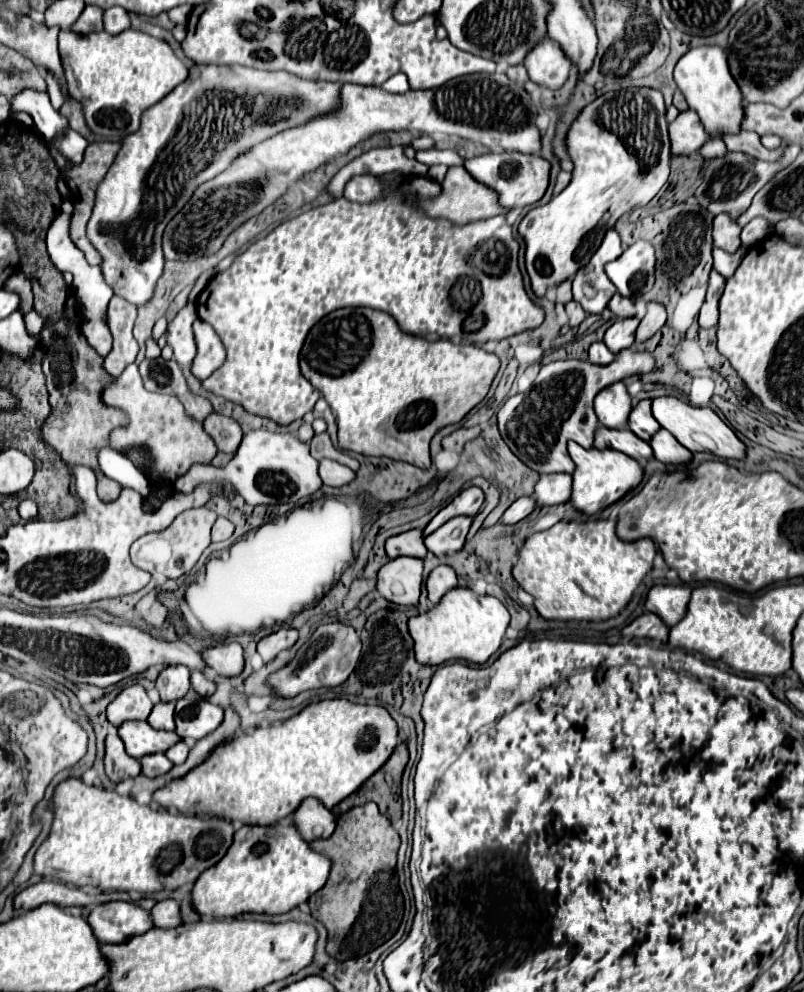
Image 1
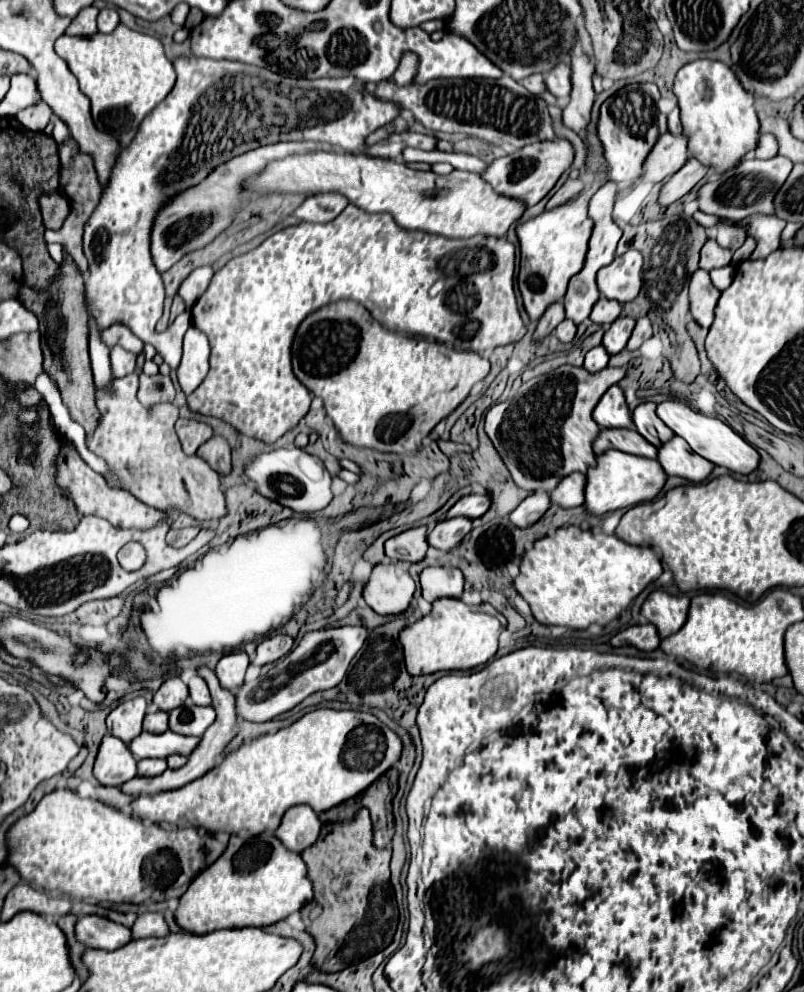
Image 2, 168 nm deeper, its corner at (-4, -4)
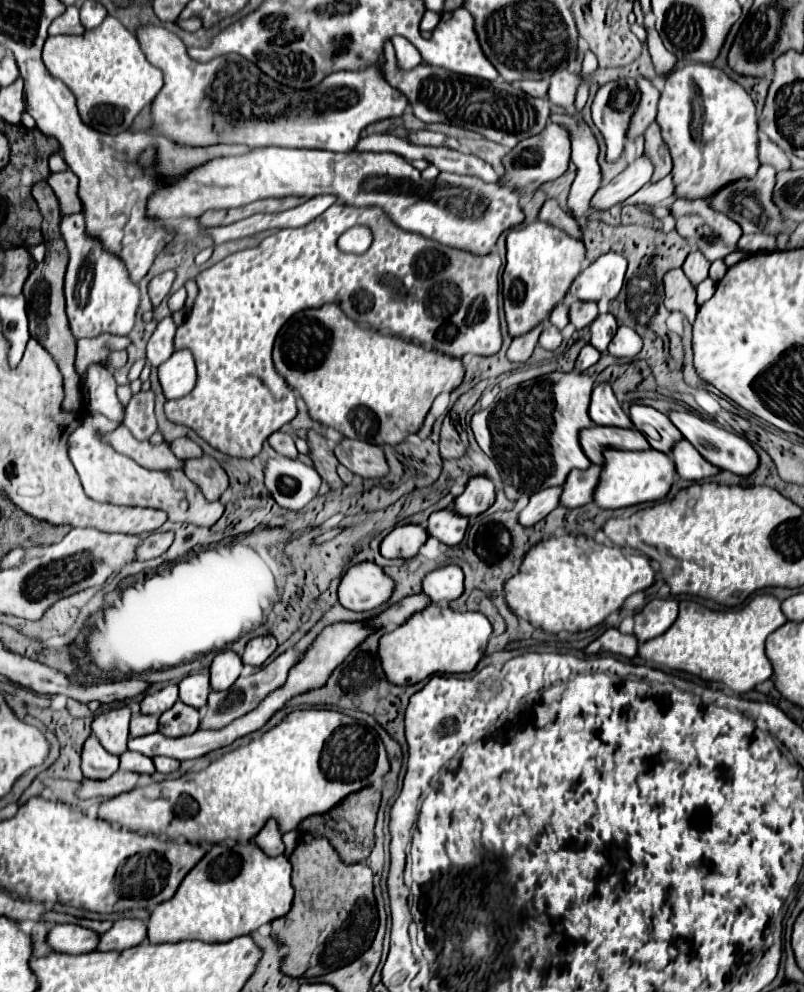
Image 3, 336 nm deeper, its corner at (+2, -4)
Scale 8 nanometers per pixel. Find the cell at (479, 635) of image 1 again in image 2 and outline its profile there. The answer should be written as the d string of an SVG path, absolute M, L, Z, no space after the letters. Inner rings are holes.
M442 597L438 601L434 601L430 615L422 617L420 621L408 625L402 633L400 633L400 643L404 645L404 661L406 661L406 669L412 675L426 675L426 673L436 673L436 671L466 671L466 669L474 669L478 665L486 665L498 651L498 635L502 629L506 629L506 619L502 613L498 613L490 603L482 603L482 605L466 605L462 599L454 599L454 597Z

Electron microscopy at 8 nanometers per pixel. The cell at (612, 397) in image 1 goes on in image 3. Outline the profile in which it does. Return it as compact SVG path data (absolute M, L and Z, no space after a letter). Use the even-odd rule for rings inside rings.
M600 383L592 389L590 417L596 425L610 425L610 427L624 427L624 429L634 427L630 417L620 407L610 383Z

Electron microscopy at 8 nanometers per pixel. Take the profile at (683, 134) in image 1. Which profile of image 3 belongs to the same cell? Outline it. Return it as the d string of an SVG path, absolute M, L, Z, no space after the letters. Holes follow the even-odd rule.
M638 157L618 177L614 177L610 183L602 185L594 193L594 197L590 199L590 207L594 211L614 207L616 203L622 203L624 199L634 195L642 185L650 181L650 177L652 177L652 163L646 157Z

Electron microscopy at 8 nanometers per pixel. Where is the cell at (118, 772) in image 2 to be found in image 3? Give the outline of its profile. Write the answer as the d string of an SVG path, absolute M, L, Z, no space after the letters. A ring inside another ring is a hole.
M90 735L82 745L82 773L86 779L106 779L118 771L118 757L106 753L100 741Z

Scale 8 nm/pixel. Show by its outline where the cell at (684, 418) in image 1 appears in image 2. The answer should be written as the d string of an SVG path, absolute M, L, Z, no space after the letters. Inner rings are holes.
M664 401L664 403L660 403L658 409L656 409L656 415L672 429L674 435L682 437L692 447L694 453L698 453L700 457L712 461L714 465L728 467L730 471L742 473L742 475L748 475L758 467L758 461L760 461L758 451L752 445L748 445L740 435L736 435L724 421L720 421L716 417L710 417L710 415L702 415L702 413L690 409L682 401Z

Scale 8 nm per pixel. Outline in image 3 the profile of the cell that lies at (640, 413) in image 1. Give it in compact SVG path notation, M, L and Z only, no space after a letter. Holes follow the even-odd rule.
M632 405L630 419L636 425L636 429L640 429L646 436L650 445L662 453L670 453L674 443L682 439L682 433L674 427L674 423L654 407Z

